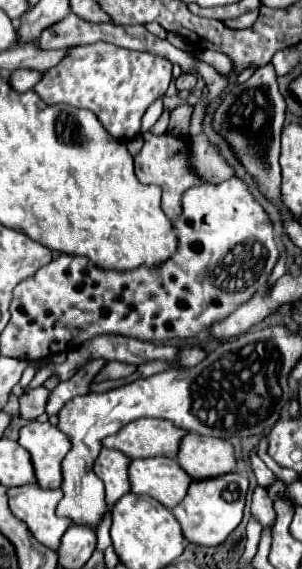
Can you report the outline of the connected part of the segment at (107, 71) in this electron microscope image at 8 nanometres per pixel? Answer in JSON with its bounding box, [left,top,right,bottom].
[34,43,172,139]

